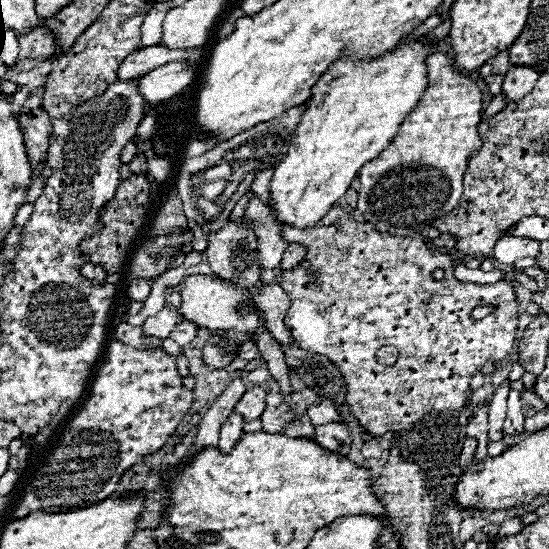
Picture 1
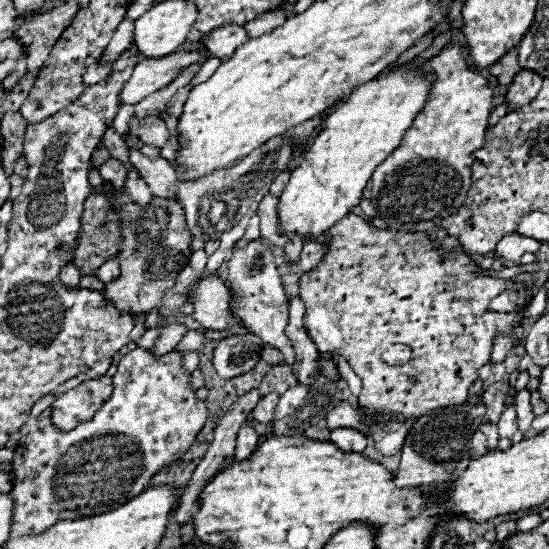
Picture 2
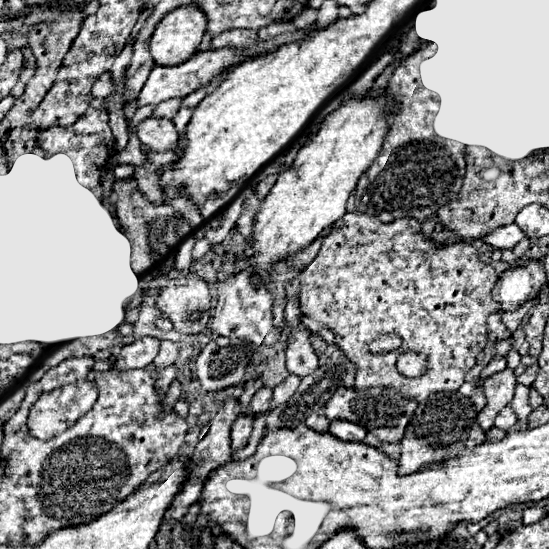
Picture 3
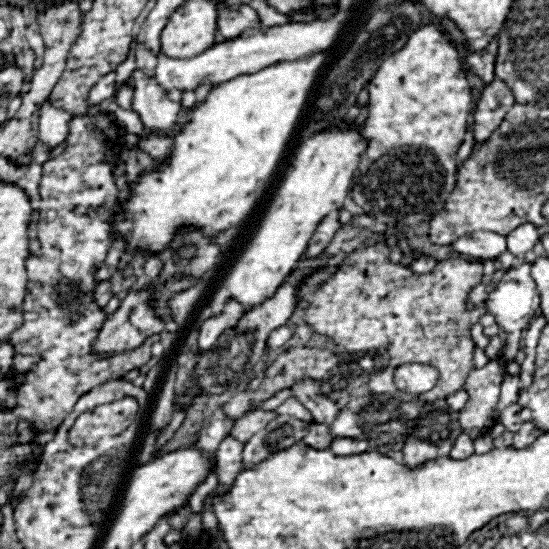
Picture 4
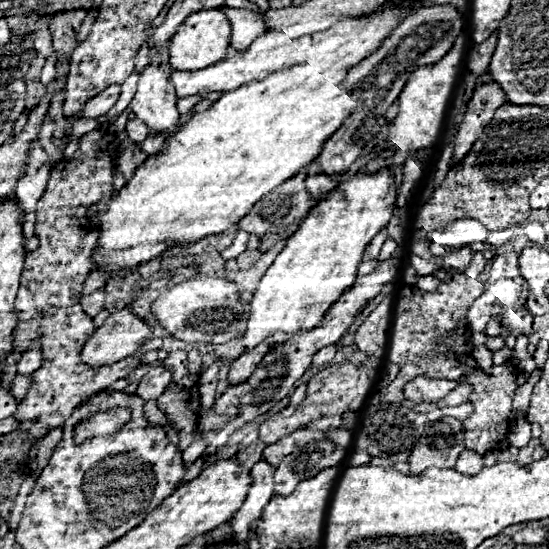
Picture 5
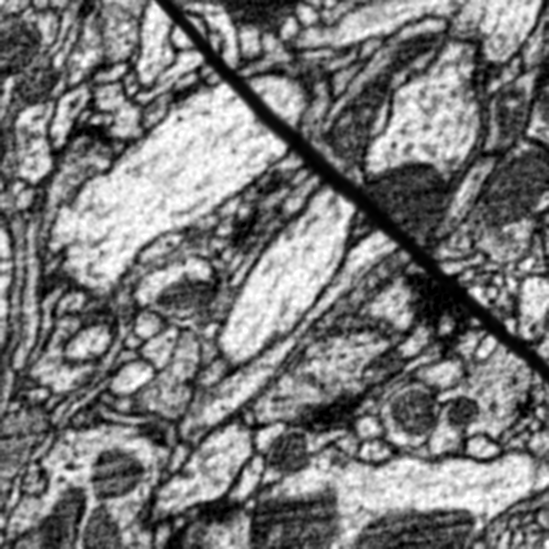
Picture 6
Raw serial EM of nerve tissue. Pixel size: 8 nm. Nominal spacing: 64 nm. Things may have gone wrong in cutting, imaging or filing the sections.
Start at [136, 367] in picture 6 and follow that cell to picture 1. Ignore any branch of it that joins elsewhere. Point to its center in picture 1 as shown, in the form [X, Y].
[161, 325]

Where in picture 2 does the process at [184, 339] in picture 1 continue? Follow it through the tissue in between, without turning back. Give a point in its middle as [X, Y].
[195, 341]

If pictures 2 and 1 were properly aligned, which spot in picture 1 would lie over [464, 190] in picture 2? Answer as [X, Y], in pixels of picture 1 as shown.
[456, 193]

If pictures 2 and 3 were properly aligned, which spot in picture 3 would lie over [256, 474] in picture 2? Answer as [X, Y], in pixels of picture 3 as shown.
[252, 462]

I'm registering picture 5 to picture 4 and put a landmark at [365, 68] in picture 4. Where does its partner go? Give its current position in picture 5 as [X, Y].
[395, 73]

